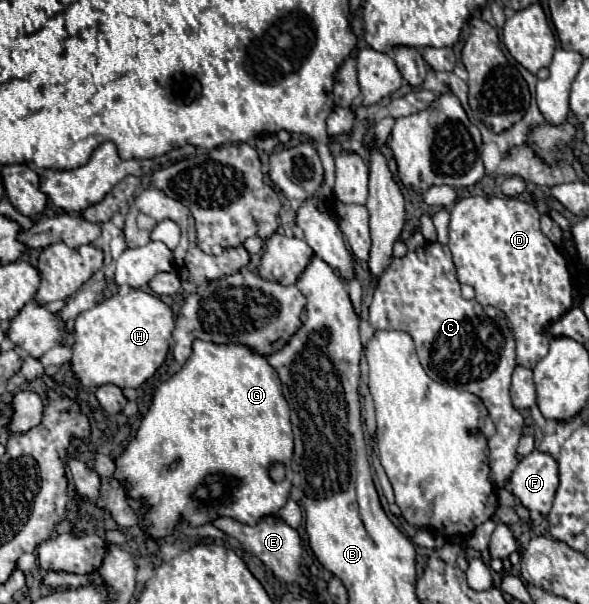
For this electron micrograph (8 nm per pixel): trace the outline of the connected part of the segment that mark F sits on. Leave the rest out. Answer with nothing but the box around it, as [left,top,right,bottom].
[509,452,559,516]

